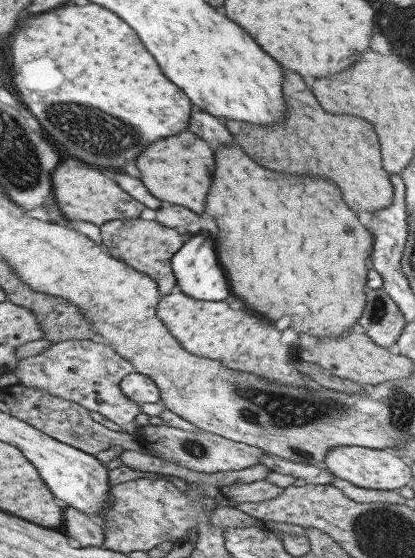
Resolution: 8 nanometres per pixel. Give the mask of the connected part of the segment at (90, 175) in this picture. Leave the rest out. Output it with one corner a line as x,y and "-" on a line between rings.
56,167
52,173
52,187
55,201
68,220
88,221
101,226
114,219
136,219
144,211
144,205
126,195
112,179
88,167

